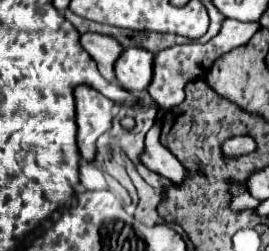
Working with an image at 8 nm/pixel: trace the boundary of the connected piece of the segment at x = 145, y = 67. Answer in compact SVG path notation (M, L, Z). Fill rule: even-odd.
M125 49L115 62L115 79L121 87L138 96L153 77L153 55L145 53L145 49Z

